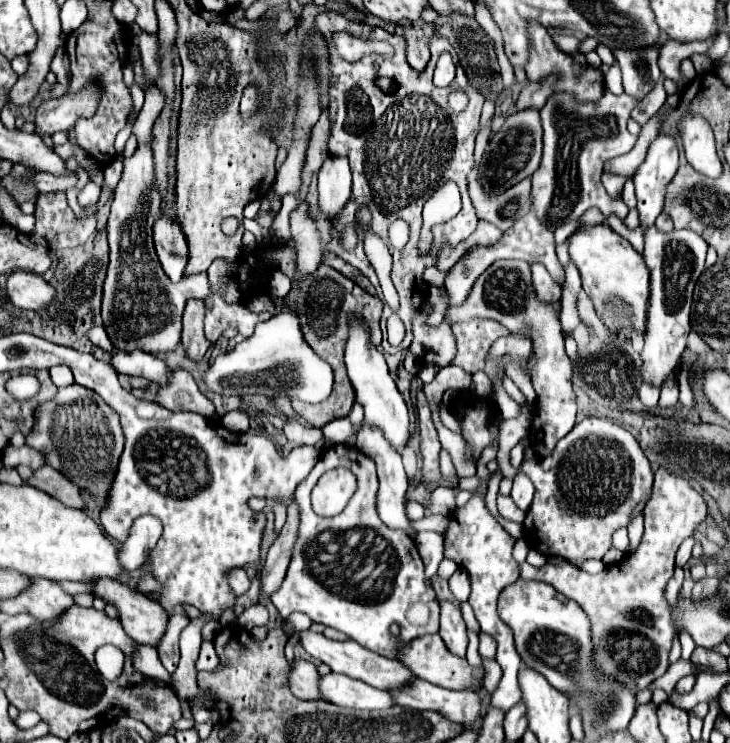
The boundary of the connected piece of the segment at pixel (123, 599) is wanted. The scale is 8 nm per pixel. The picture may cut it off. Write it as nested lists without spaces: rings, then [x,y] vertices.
[[[97,578],[97,580],[87,580],[85,584],[89,584],[93,588],[93,596],[97,596],[117,608],[119,622],[123,624],[123,630],[127,632],[129,638],[133,638],[137,644],[157,646],[157,638],[161,638],[161,634],[165,632],[165,622],[167,622],[167,614],[161,610],[161,606],[157,606],[157,602],[151,602],[151,598],[129,588],[127,584],[121,584],[119,580]]]

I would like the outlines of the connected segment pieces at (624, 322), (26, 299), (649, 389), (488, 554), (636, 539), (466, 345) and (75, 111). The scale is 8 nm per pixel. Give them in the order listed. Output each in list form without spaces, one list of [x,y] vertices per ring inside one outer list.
[[[607,224],[585,226],[569,236],[569,258],[575,262],[583,290],[591,296],[599,318],[609,330],[637,328],[645,326],[645,306],[649,298],[649,272],[643,256],[633,250],[633,246],[611,230]]]
[[[15,270],[9,274],[5,282],[5,294],[7,294],[7,300],[17,308],[39,310],[53,302],[55,290],[39,274]]]
[[[643,384],[641,388],[639,388],[639,398],[641,398],[641,402],[647,406],[647,408],[653,408],[653,406],[657,406],[657,400],[659,400],[659,388],[655,386],[651,386],[651,384]]]
[[[473,494],[471,500],[451,516],[449,530],[445,534],[445,556],[453,558],[457,564],[461,562],[461,566],[469,572],[469,578],[471,578],[469,604],[475,612],[477,622],[481,624],[481,632],[497,640],[497,662],[503,668],[503,678],[497,690],[491,694],[491,704],[505,712],[517,704],[517,692],[519,692],[517,670],[521,668],[521,658],[515,650],[513,630],[499,618],[497,598],[505,586],[513,584],[519,578],[519,572],[521,572],[519,562],[513,558],[515,542],[517,540],[511,534],[507,534],[503,526],[493,518],[493,514],[487,510],[483,494]]]
[[[633,518],[633,522],[627,526],[629,528],[629,548],[627,554],[633,554],[641,542],[643,536],[643,518]]]
[[[473,318],[469,322],[457,322],[453,332],[457,334],[457,358],[453,358],[453,364],[461,366],[469,374],[483,370],[493,380],[501,360],[489,362],[487,350],[499,336],[507,336],[509,330],[495,320]]]
[[[89,82],[85,84],[79,92],[75,94],[65,94],[61,98],[45,100],[37,108],[35,116],[35,132],[43,134],[53,134],[59,130],[69,130],[75,126],[79,118],[93,118],[97,112],[97,106],[101,102],[101,84],[99,82]]]

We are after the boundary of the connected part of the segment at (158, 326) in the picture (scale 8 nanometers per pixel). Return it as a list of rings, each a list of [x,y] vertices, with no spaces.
[[[153,140],[147,144],[139,144],[135,154],[125,160],[125,170],[123,178],[119,180],[115,192],[113,192],[113,204],[111,204],[111,214],[109,214],[109,248],[111,248],[111,258],[109,258],[109,268],[107,268],[107,278],[103,284],[103,306],[101,306],[101,316],[105,330],[115,344],[117,350],[133,352],[143,350],[143,352],[169,352],[175,350],[181,338],[181,314],[185,308],[185,302],[189,298],[207,298],[213,290],[207,280],[207,274],[195,274],[189,278],[183,278],[181,282],[173,284],[169,278],[165,278],[165,272],[161,270],[161,264],[157,260],[155,248],[153,248],[153,224],[159,218],[161,210],[161,196],[155,184],[155,162],[153,162]]]

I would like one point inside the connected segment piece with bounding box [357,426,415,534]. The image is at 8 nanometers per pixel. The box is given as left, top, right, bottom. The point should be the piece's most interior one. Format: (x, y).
(392, 496)

